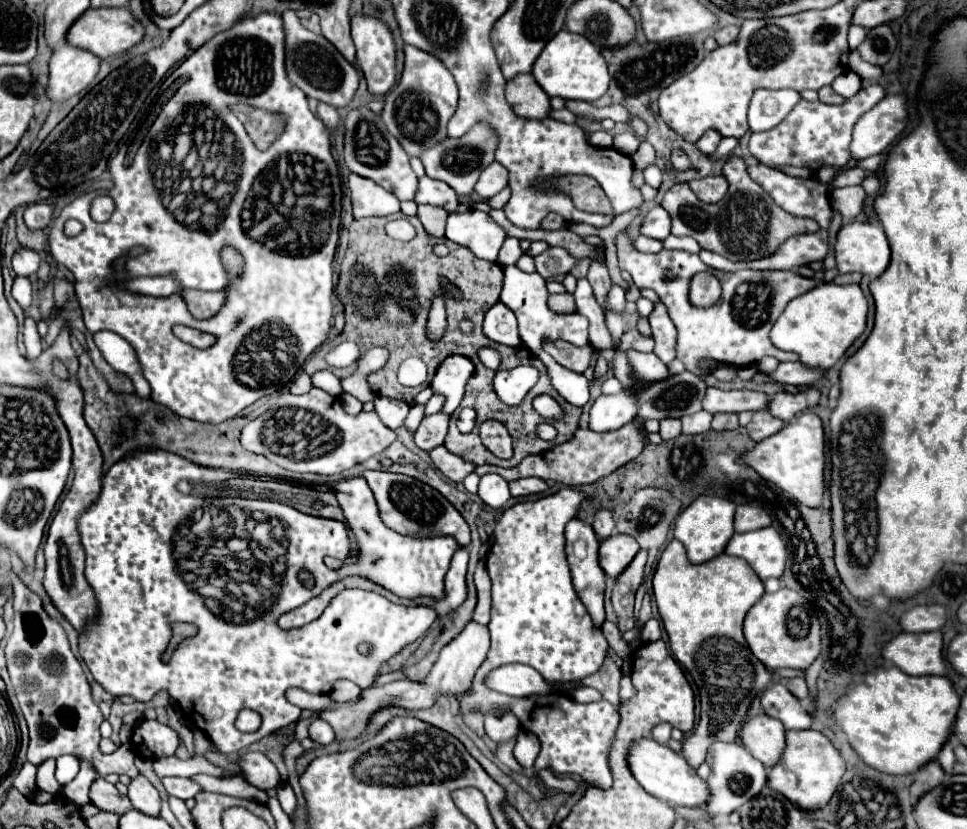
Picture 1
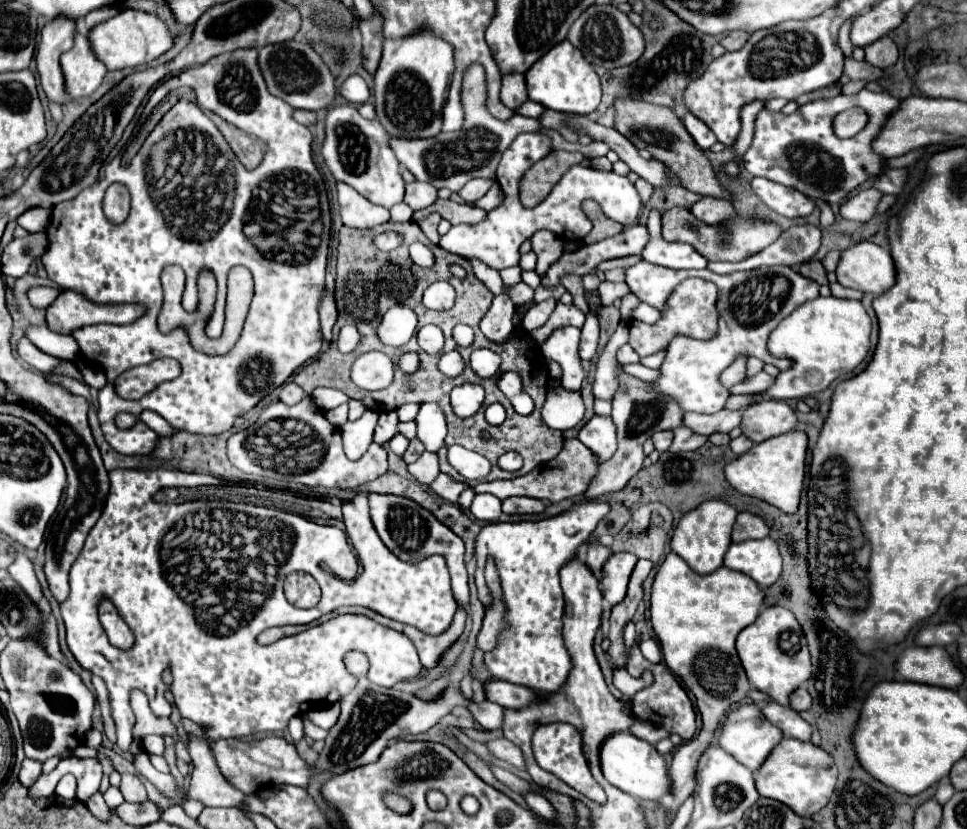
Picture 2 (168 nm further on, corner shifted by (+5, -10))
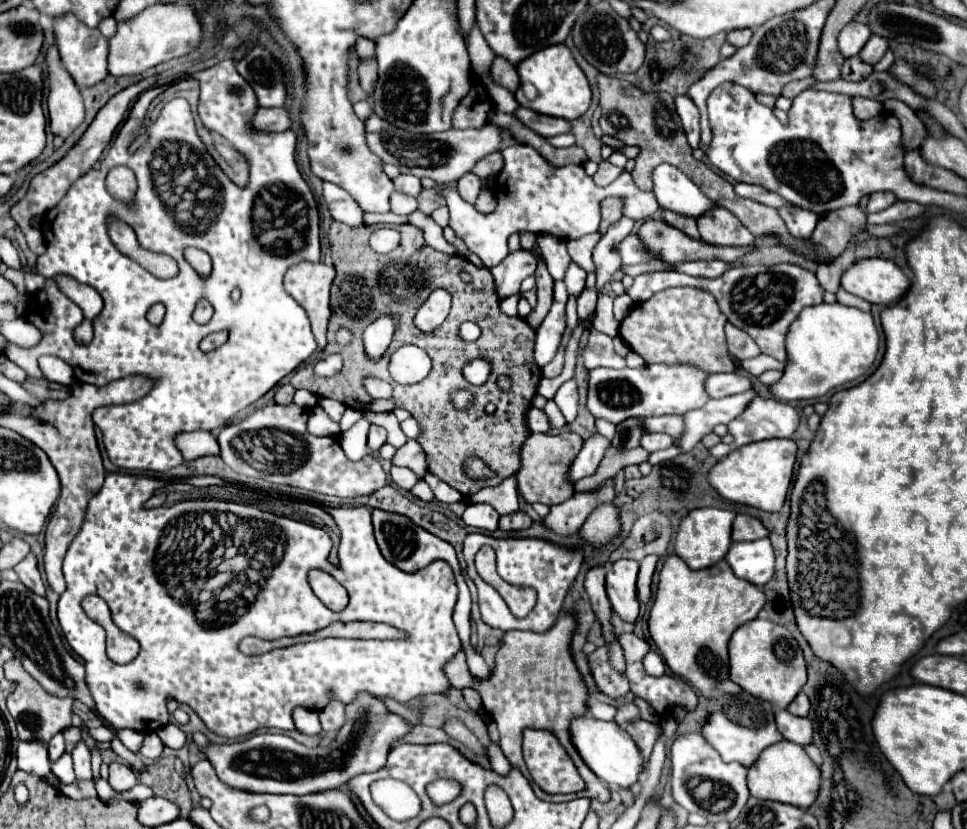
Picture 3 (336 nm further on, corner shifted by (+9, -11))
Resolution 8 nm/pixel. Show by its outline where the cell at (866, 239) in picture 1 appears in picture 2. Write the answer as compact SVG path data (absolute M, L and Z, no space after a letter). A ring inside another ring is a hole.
M862 241L844 249L836 277L844 287L882 295L896 283L896 267L886 247Z

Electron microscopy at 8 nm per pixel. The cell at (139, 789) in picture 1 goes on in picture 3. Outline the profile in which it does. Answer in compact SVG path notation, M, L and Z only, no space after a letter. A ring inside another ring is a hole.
M112 762L110 764L110 778L108 778L110 786L114 790L130 790L138 784L138 778L136 778L136 772L126 766L126 764L118 764L118 762Z

